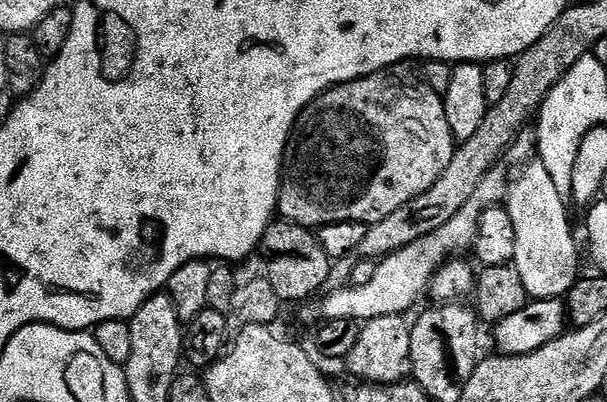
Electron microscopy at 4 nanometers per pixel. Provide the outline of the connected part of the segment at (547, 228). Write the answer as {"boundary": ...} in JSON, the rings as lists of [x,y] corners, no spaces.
{"boundary":[[[528,161],[518,168],[519,176],[510,180],[505,206],[509,217],[513,217],[513,229],[517,229],[517,249],[515,250],[515,258],[513,260],[517,273],[521,273],[521,282],[525,284],[528,296],[531,299],[563,299],[567,292],[570,291],[575,280],[580,278],[581,271],[579,271],[579,251],[581,255],[581,247],[575,244],[575,235],[571,232],[571,219],[567,216],[568,200],[561,193],[557,193],[557,185],[553,185],[553,180],[549,177],[549,172],[545,169],[545,165],[540,161]]]}

